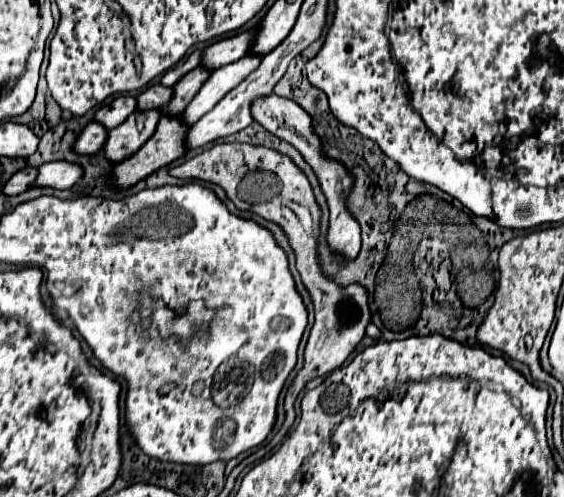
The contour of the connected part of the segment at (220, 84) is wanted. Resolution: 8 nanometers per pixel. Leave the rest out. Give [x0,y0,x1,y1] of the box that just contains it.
[181,55,261,127]

